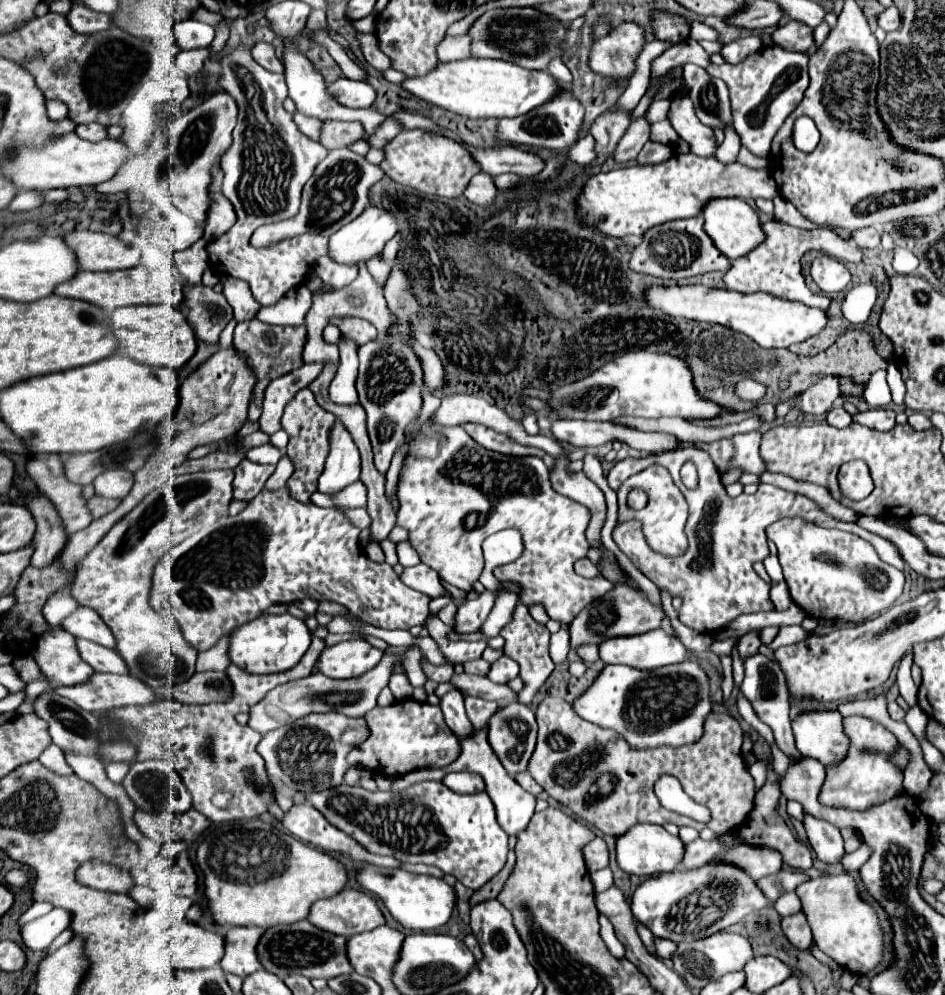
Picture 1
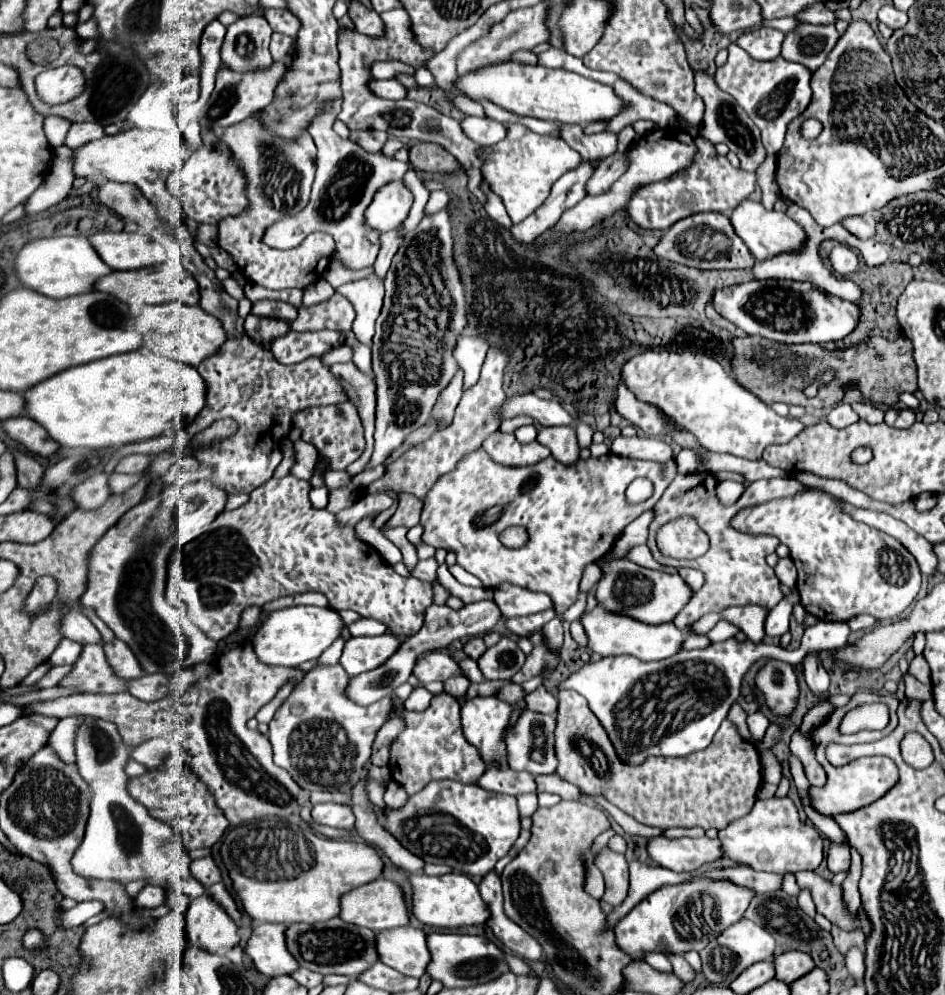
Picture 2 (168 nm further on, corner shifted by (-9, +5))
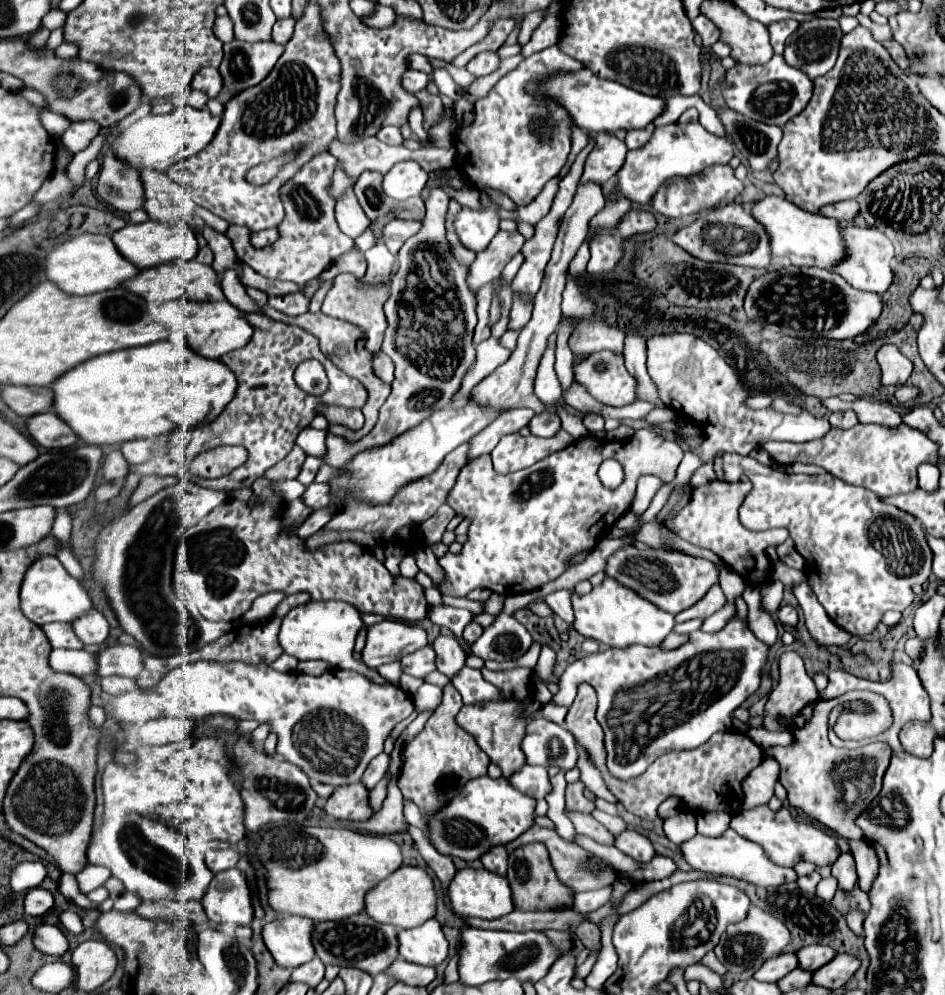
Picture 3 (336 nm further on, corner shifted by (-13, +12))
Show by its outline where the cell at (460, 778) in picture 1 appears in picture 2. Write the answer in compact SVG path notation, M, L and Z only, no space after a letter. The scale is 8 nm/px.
M487 769L479 779L479 785L487 791L505 793L505 795L523 795L537 793L535 777L527 771L511 771L511 769Z

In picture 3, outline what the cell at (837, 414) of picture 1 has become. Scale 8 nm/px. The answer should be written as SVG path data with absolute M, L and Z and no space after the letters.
M837 410L829 416L829 422L831 422L831 426L847 430L847 428L855 426L859 420L857 420L857 414L853 410Z

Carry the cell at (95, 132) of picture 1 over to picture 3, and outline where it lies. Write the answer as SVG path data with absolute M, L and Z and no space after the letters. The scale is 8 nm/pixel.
M83 120L83 122L71 122L71 126L63 132L61 142L71 152L81 152L89 146L89 142L99 134L101 126L95 120Z

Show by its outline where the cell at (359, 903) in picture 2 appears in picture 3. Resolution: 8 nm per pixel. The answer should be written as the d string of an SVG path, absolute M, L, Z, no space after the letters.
M401 866L365 894L365 912L379 924L393 924L397 928L415 928L435 916L435 900L437 898L431 876L423 868Z

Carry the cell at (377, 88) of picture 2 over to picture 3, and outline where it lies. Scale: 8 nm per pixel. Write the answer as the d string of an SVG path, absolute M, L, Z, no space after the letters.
M407 70L407 72L403 74L403 78L401 78L401 84L403 84L403 88L405 88L407 92L415 94L415 92L423 90L429 80L431 80L429 74L423 74L423 72L417 72L417 70Z

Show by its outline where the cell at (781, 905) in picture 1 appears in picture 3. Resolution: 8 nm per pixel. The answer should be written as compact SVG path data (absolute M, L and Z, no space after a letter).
M727 830L725 834L717 836L717 838L707 838L707 836L693 836L691 840L681 844L681 854L687 860L687 864L695 870L703 870L703 872L715 872L721 876L733 876L733 878L743 878L751 884L757 886L781 886L785 882L795 882L797 880L797 872L793 868L785 868L785 866L777 866L761 856L763 850L753 844L751 840L745 840L743 836L739 836L733 830Z

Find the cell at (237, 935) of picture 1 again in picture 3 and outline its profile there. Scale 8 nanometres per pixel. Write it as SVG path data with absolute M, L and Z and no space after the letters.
M283 916L265 924L261 936L275 964L293 970L315 956L313 944L309 942L311 930L313 920L303 916Z

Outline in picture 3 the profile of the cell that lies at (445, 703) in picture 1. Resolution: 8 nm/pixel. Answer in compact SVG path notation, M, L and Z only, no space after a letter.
M439 636L433 642L433 648L437 652L437 670L447 678L457 676L457 672L461 672L461 668L465 666L467 658L461 644L451 636Z

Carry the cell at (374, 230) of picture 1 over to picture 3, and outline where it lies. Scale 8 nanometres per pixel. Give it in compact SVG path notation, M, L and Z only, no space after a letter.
M413 160L401 162L393 166L383 176L383 192L395 200L407 200L411 196L419 196L427 182L427 172Z

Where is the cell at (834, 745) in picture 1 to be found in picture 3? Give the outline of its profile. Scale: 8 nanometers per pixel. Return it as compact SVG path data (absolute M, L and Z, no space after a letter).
M807 582L795 586L793 592L795 592L795 598L803 610L805 626L807 626L811 638L819 646L845 646L851 640L849 632L845 632L841 626L837 626L837 624L833 624L833 620L829 620L827 612L817 602L817 598L813 596Z

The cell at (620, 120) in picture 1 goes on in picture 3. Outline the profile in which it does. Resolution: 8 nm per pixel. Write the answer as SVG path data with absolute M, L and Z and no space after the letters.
M499 230L491 244L481 250L475 262L469 266L469 288L479 290L481 286L499 278L505 264L523 248L525 236L515 232Z

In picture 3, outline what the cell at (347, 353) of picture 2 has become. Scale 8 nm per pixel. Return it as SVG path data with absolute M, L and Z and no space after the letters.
M339 274L335 278L333 288L327 292L327 298L322 304L321 311L326 315L349 320L349 322L357 324L361 328L361 332L365 334L365 350L379 352L381 342L383 342L383 332L387 328L385 314L383 314L383 304L385 304L385 300L389 296L389 286L383 288L381 292L375 292L371 298L365 298L361 288L357 288L357 284L353 284L353 280L357 280L353 274Z

